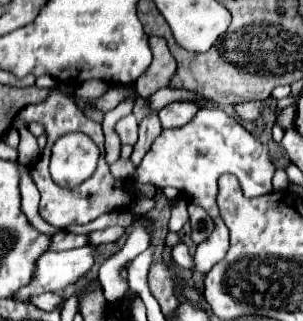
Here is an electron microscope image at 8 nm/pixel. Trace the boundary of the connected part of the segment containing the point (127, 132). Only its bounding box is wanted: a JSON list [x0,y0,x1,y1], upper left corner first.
[115,114,137,146]

